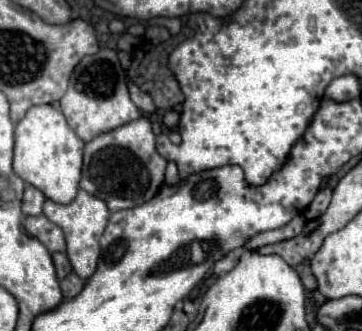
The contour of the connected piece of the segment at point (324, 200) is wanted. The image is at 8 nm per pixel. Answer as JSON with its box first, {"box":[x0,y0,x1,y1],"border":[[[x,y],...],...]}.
{"box":[305,188,332,221],"border":[[[322,188],[315,196],[312,203],[305,211],[307,221],[314,220],[311,217],[318,217],[328,208],[332,198],[332,190],[330,188]]]}

